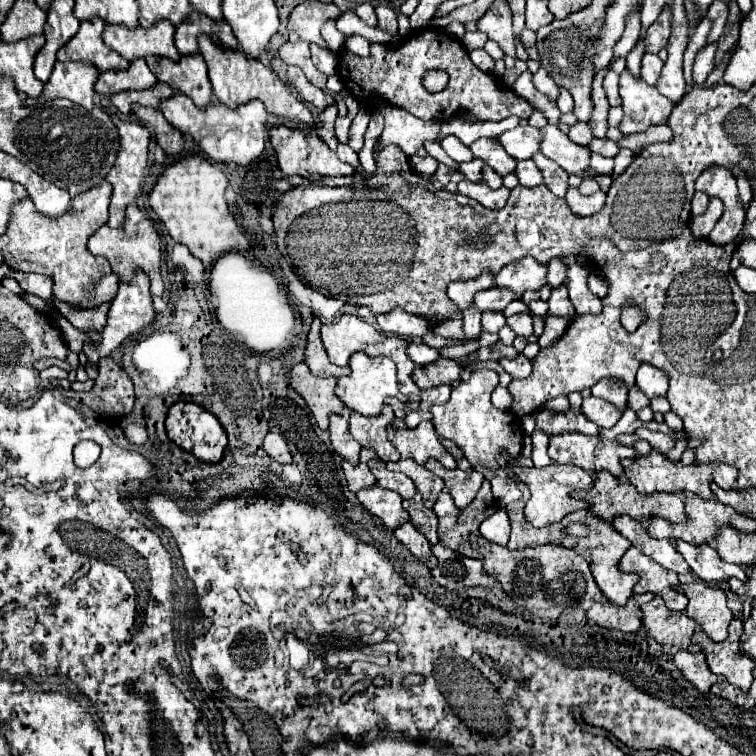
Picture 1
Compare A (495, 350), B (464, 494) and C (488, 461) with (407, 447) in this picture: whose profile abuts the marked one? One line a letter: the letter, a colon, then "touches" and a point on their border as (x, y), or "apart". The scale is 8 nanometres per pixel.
A: apart
B: touches (440, 462)
C: touches (435, 429)

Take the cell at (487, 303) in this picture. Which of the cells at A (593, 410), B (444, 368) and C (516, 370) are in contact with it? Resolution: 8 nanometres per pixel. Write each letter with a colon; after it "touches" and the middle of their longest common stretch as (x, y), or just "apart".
A: apart
B: apart
C: apart

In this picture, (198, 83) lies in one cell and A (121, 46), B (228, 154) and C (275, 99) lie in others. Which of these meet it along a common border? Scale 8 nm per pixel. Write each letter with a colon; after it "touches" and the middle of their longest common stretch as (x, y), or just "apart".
A: touches (165, 58)
B: touches (193, 100)
C: touches (207, 75)

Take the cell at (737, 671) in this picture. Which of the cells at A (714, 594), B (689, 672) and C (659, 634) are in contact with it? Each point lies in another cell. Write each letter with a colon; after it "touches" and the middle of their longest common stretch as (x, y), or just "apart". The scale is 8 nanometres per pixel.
A: touches (712, 639)
B: touches (709, 667)
C: touches (694, 643)

